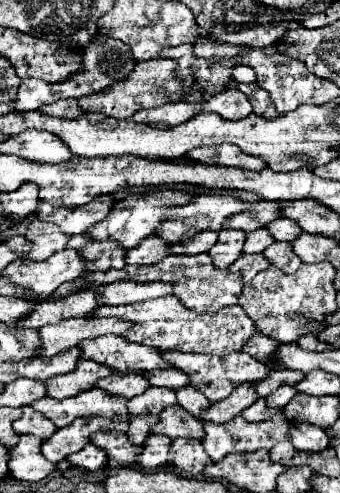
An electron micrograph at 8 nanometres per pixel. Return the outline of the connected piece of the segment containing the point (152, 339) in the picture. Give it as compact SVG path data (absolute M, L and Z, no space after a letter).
M174 295L120 307L100 307L96 309L94 317L116 317L122 321L130 321L132 329L128 329L128 333L122 335L126 341L150 345L160 351L176 349L186 353L210 353L218 357L240 351L242 345L250 339L250 335L256 333L252 319L244 313L240 305L224 307L218 313L196 313L180 305L180 301Z

